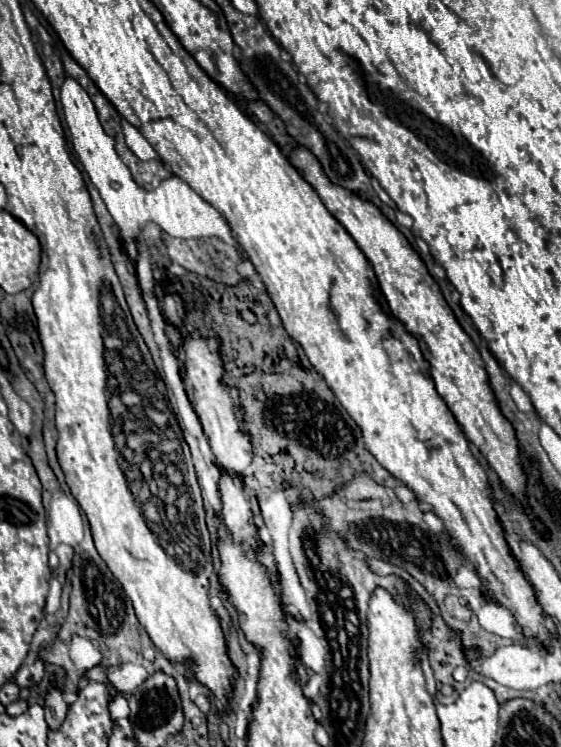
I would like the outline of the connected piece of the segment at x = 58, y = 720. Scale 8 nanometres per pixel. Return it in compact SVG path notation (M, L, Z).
M51 689L47 699L45 699L45 721L49 725L49 729L59 729L63 719L67 715L67 703L63 701L61 697L61 691L59 689Z

